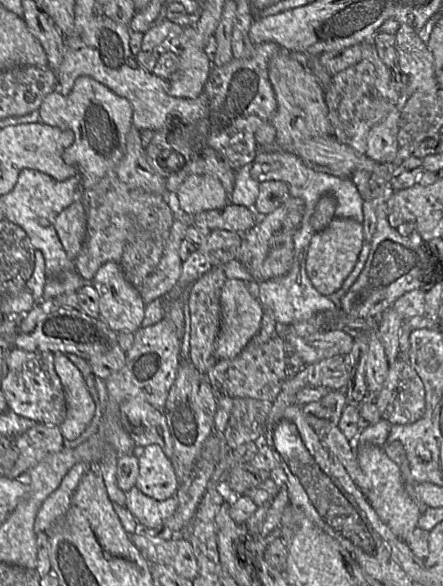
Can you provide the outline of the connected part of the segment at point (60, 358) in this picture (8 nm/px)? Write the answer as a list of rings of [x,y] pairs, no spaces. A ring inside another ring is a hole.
[[[55,353],[54,368],[66,397],[67,414],[60,425],[65,440],[79,437],[90,424],[96,402],[91,395],[85,377],[64,353]]]

